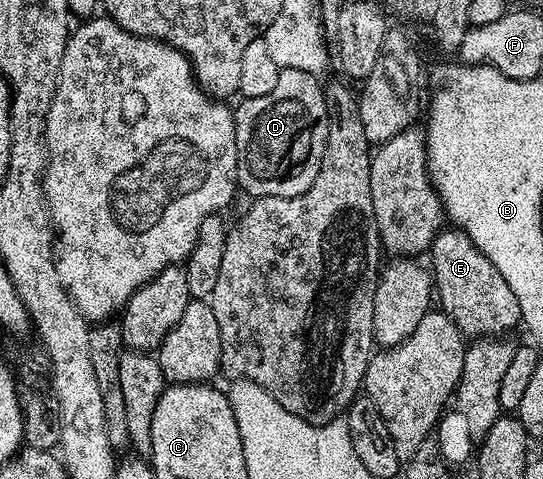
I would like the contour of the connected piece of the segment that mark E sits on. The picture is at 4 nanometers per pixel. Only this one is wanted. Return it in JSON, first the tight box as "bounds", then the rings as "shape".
{"bounds":[430,230,521,338],"shape":[[[451,230],[452,232],[437,231],[436,239],[433,240],[430,249],[432,264],[430,271],[434,277],[434,292],[438,297],[439,307],[458,326],[458,330],[468,338],[483,338],[485,336],[499,336],[508,334],[515,324],[521,323],[520,307],[518,298],[514,298],[514,290],[506,286],[506,278],[498,274],[498,270],[492,265],[490,260],[474,246],[474,242],[463,230]]]}

